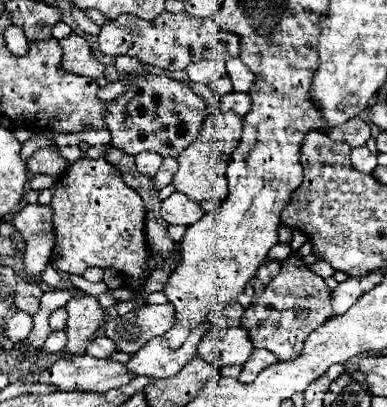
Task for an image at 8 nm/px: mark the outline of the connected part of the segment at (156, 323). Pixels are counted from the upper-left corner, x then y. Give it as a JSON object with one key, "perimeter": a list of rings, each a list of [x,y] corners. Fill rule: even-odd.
{"perimeter":[[[171,304],[139,306],[137,310],[111,318],[103,324],[103,334],[111,338],[117,350],[135,354],[147,340],[161,336],[175,322]]]}

